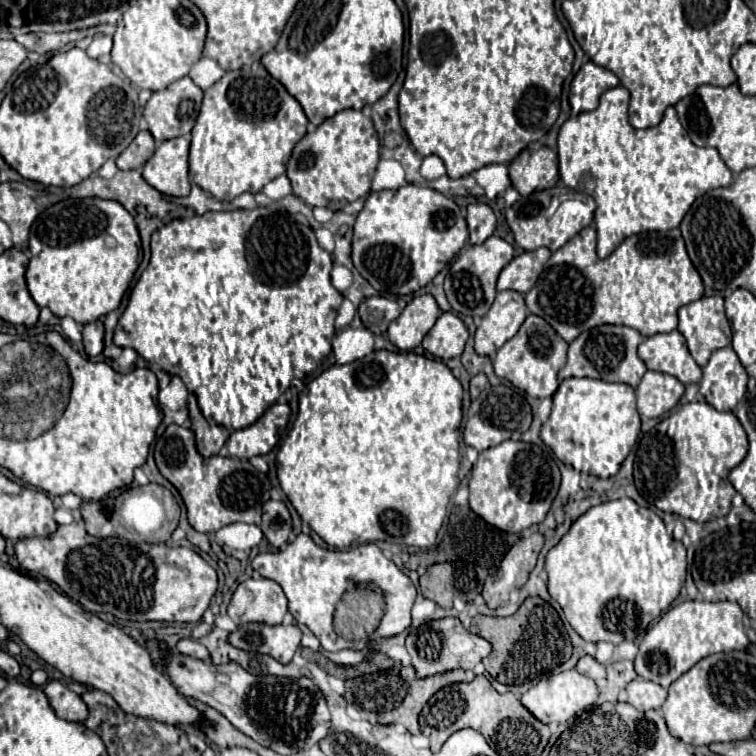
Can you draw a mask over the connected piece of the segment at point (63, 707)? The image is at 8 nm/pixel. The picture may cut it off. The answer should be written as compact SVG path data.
M49 680L43 686L43 692L47 694L47 698L59 718L69 720L69 722L85 722L85 718L87 718L85 702L81 700L81 696L77 696L75 692L65 688L59 680Z

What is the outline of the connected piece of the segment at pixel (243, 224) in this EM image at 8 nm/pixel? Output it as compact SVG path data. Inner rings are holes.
M265 206L253 208L253 210L227 210L227 212L205 212L203 216L193 216L185 220L173 220L159 228L151 238L151 260L137 284L133 286L129 294L129 304L119 318L119 324L115 328L115 344L121 348L133 348L137 350L147 362L159 364L165 372L177 374L189 392L197 396L199 408L203 416L209 420L215 420L215 424L225 426L227 430L241 430L245 426L251 426L291 384L293 378L305 378L317 366L325 356L331 352L331 340L335 336L333 320L337 314L337 308L343 302L343 294L333 288L331 284L331 254L325 252L313 234L313 228L309 226L307 218L299 214L287 214L279 210L271 210Z

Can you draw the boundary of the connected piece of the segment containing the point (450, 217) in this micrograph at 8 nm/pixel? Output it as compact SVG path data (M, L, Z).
M407 184L395 194L371 192L355 222L353 264L379 294L413 294L457 256L467 238L469 230L459 206L433 188Z

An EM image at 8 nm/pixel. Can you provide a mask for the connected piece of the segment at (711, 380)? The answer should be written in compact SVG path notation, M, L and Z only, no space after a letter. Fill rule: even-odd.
M731 346L719 348L711 354L709 364L703 368L703 378L701 378L699 386L701 386L701 394L705 396L705 400L711 406L715 406L717 410L733 410L737 406L737 402L745 396L747 372L745 372L743 364L739 362L739 358Z

